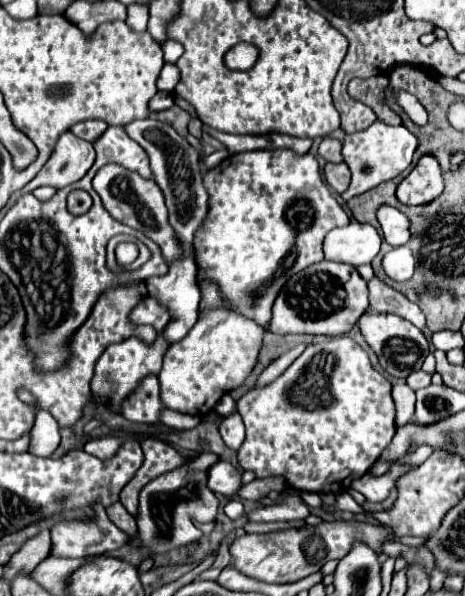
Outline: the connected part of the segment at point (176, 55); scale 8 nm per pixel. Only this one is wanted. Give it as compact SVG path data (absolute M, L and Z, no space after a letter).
M168 39L168 43L162 45L162 51L164 51L164 61L166 63L176 63L180 59L180 55L184 53L182 45L178 41L174 41L174 39Z

